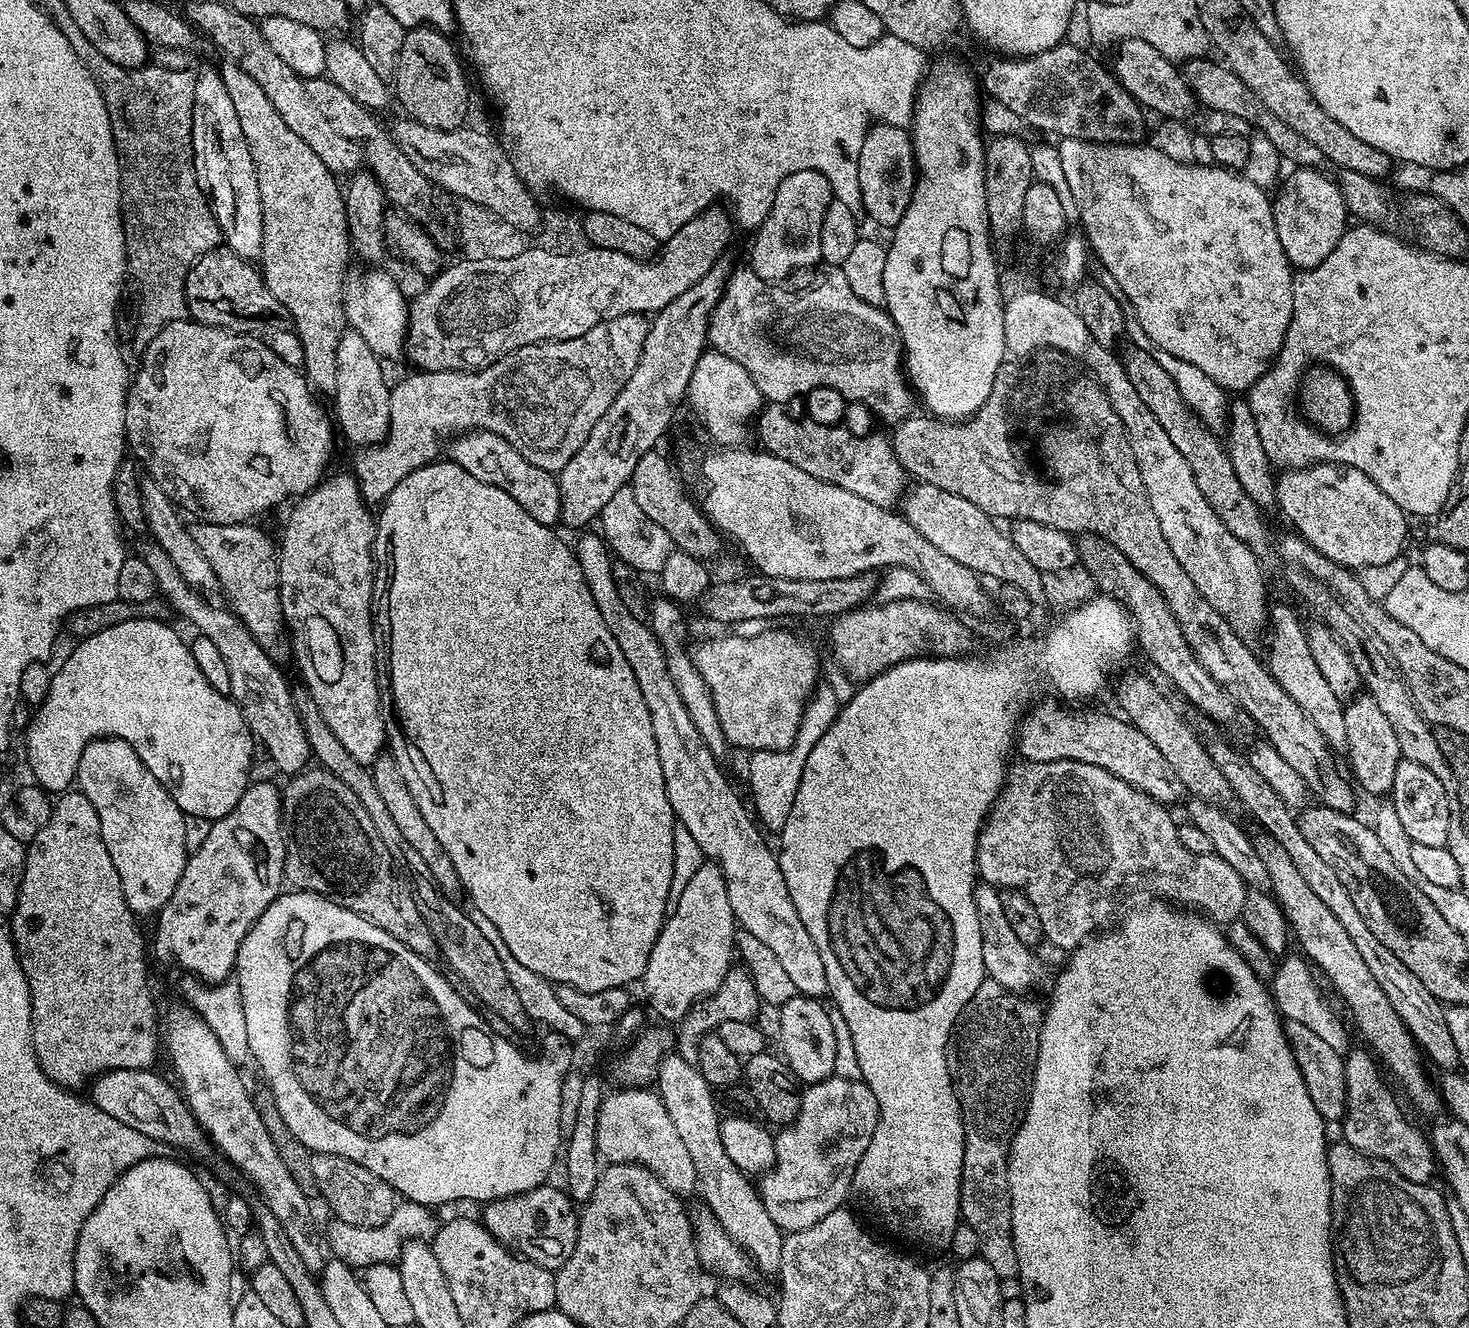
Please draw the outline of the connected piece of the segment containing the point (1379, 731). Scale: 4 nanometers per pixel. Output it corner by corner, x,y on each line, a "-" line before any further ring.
1360,694
1347,701
1344,704
1344,717
1348,739
1346,753
1348,752
1348,764
1352,767
1351,779
1358,788
1360,783
1361,793
1364,791
1372,796
1387,797
1394,786
1394,770
1398,770
1398,762
1402,758
1398,746
1398,734
1394,734
1390,718
1386,718
1386,714
1378,710
1378,702
1374,702
1371,694

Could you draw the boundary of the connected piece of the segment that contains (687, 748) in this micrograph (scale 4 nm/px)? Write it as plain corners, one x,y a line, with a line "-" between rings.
595,535
575,541
578,566
582,566
586,586
590,586
594,602
598,602
598,611
602,613
606,626
610,626
614,642
618,642
622,654
626,654
626,662
630,662
630,670
634,670
642,698
646,698
646,710
650,710
654,726
654,742
658,742
658,762
662,762
662,778
666,778
666,794
679,827
690,830
698,846
702,846
705,857
722,870
726,878
726,894
730,894
730,910
737,925
743,931
754,934
754,938
759,938
777,956
799,995
823,997
828,990
826,966
822,966
814,938
810,938
806,926
802,926
802,918
798,918
798,910
794,910
790,890
786,890
786,878
780,869
780,857
773,845
771,848
764,841
765,833
761,825
746,804
744,809
739,794
724,777
720,769
721,761
710,754
706,742
702,742
698,726
690,722
690,714
686,714
686,706
682,703
682,694
678,694
674,678
670,678
666,654
658,638
651,627
630,614
626,602
622,602
618,586
614,583
611,549
603,535

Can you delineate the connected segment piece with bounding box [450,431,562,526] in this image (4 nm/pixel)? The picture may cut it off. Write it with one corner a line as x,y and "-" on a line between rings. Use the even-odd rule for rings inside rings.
462,432
451,444
450,459
452,463
462,466
466,474
474,474
478,482
498,486
498,490
506,490
506,494
510,494
510,498
514,498
514,502
518,502
518,506
522,506
530,518
549,526
561,523
562,498
557,477
522,458
522,454
518,454
518,450
514,450
506,438
493,432

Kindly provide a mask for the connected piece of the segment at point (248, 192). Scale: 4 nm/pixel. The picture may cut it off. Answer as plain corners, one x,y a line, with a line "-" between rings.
215,67
205,72
197,71
194,82
194,110
192,111
192,161
196,171
198,186
208,197
214,218
220,227
223,243
241,260
256,262
262,250
262,198
258,198
258,174
254,170
254,158
250,158
250,146
242,134
242,125
238,122
238,113

